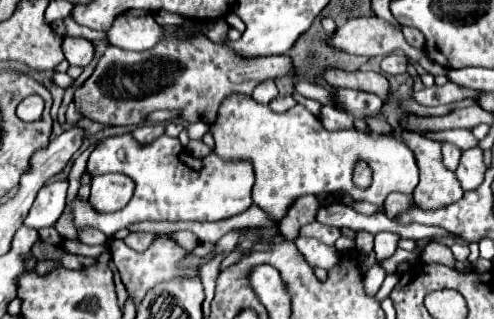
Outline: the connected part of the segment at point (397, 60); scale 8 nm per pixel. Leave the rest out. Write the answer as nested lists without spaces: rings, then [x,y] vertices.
[[[392,53],[381,62],[381,69],[386,74],[397,75],[407,72],[409,59],[403,54]]]

